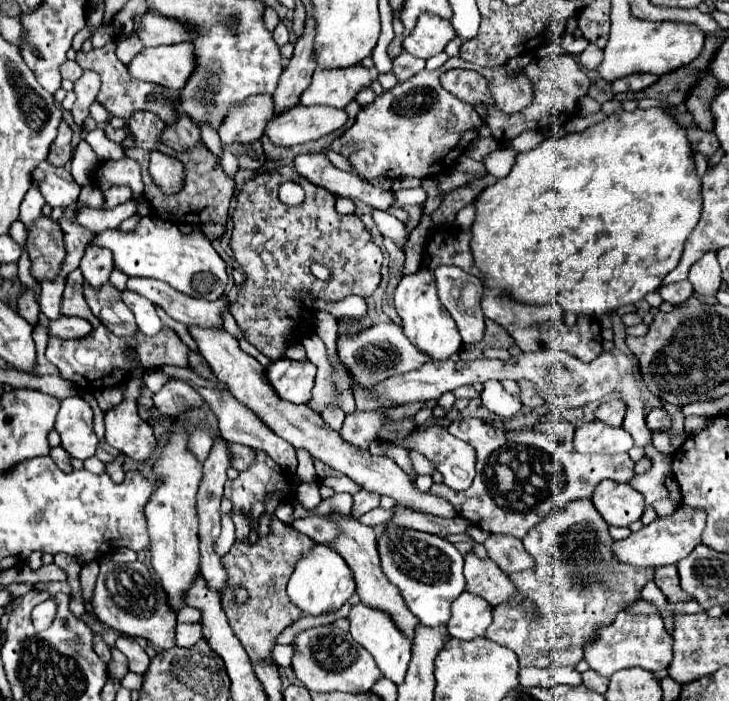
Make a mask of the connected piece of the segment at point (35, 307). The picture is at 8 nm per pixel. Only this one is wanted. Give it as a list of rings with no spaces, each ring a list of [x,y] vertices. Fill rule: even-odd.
[[[29,290],[29,298],[25,298],[25,302],[21,302],[19,306],[19,316],[23,316],[31,326],[37,326],[39,322],[39,304],[35,300],[35,294],[33,290]]]

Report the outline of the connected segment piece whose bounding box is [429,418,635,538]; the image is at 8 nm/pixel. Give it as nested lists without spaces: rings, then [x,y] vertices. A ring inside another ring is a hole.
[[[463,418],[457,422],[451,422],[447,428],[453,436],[469,442],[477,452],[477,476],[473,484],[467,490],[451,490],[445,484],[433,484],[429,494],[441,496],[453,504],[457,514],[481,530],[487,530],[491,534],[509,534],[515,538],[523,538],[535,524],[545,520],[553,510],[565,508],[573,500],[589,498],[593,488],[605,480],[611,478],[615,482],[629,482],[635,476],[635,462],[629,458],[629,454],[579,454],[573,450],[573,424],[569,422],[547,422],[547,428],[543,430],[499,430],[491,424],[485,424],[479,418]]]

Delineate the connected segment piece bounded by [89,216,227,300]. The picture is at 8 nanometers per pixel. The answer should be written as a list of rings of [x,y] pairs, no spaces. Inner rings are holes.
[[[145,216],[137,224],[135,230],[103,230],[99,232],[89,244],[107,248],[113,252],[115,268],[127,276],[143,276],[143,278],[157,278],[171,284],[175,290],[189,294],[193,298],[203,300],[217,300],[225,292],[227,272],[223,258],[215,252],[209,238],[201,232],[201,228],[193,226],[195,230],[183,234],[173,222],[159,220],[157,216]]]

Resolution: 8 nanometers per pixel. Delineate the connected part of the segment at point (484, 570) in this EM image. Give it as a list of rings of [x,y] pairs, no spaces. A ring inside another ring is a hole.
[[[473,552],[465,556],[465,580],[467,590],[485,598],[491,606],[515,596],[515,586],[509,582],[509,576],[493,560],[481,560]]]

